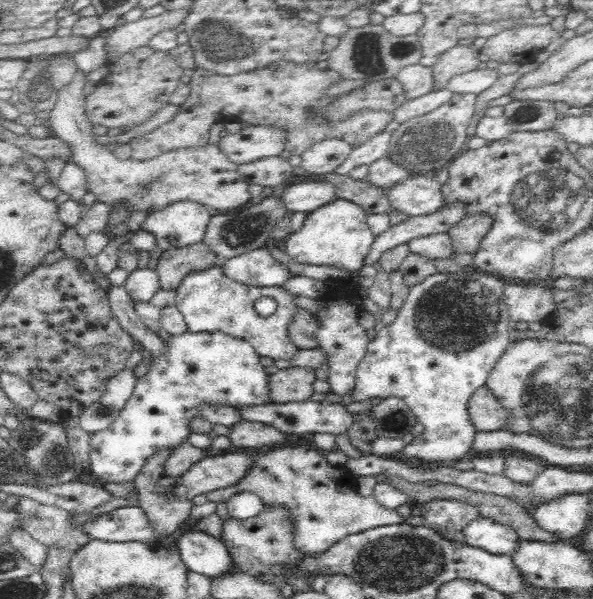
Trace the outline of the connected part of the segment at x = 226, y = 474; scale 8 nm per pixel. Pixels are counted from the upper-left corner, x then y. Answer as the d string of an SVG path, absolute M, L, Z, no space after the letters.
M246 453L208 456L178 478L172 490L180 497L192 500L196 495L238 484L251 469Z

